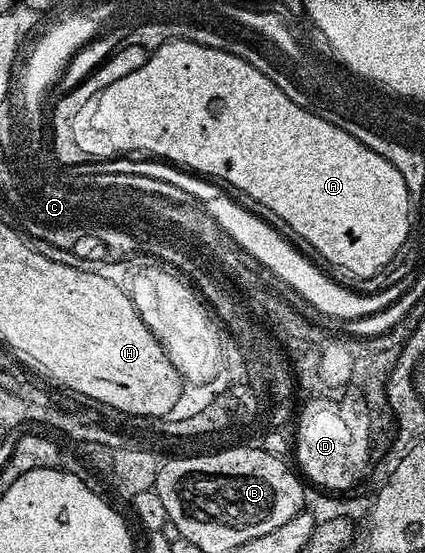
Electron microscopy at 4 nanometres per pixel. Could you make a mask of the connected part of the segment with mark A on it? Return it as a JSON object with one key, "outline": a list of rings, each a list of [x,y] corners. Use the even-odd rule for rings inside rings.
{"outline":[[[171,40],[165,45],[159,46],[147,57],[144,67],[136,67],[124,79],[116,79],[116,83],[106,85],[102,92],[94,98],[92,108],[88,113],[88,129],[95,133],[94,141],[102,149],[107,149],[110,155],[149,155],[154,159],[165,159],[179,167],[185,167],[199,175],[205,175],[219,182],[227,181],[234,189],[239,189],[246,197],[259,201],[270,213],[275,213],[284,224],[290,225],[290,229],[298,237],[303,237],[320,256],[334,265],[339,265],[347,274],[353,269],[374,269],[374,261],[382,261],[382,253],[391,253],[392,247],[397,247],[398,229],[404,229],[406,225],[406,189],[400,187],[398,171],[392,167],[392,163],[386,165],[374,165],[376,151],[360,139],[356,139],[348,131],[328,123],[320,115],[292,103],[268,75],[256,71],[252,63],[232,55],[226,49],[213,49],[208,45],[188,40]]]}

